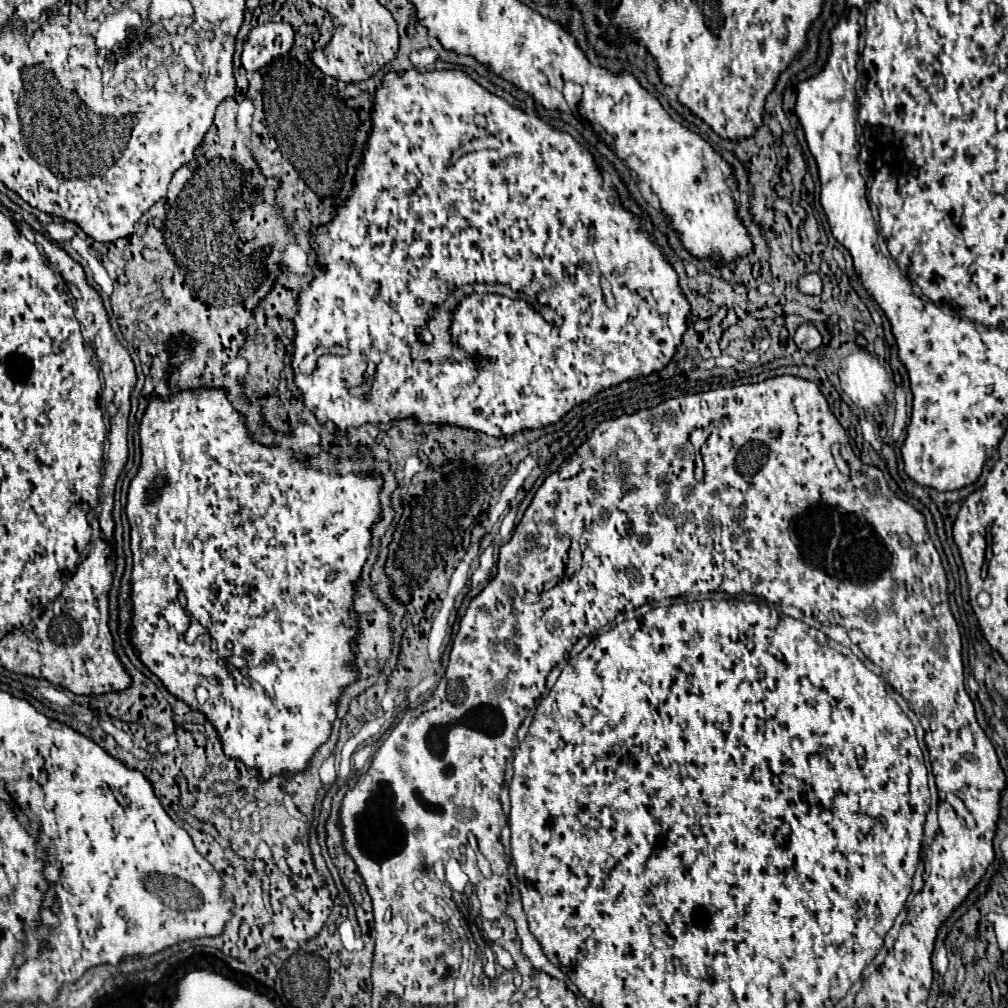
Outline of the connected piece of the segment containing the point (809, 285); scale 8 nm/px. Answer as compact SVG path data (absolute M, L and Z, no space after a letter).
M805 274L799 280L799 290L803 294L821 294L821 288L823 288L823 282L821 282L819 274Z

